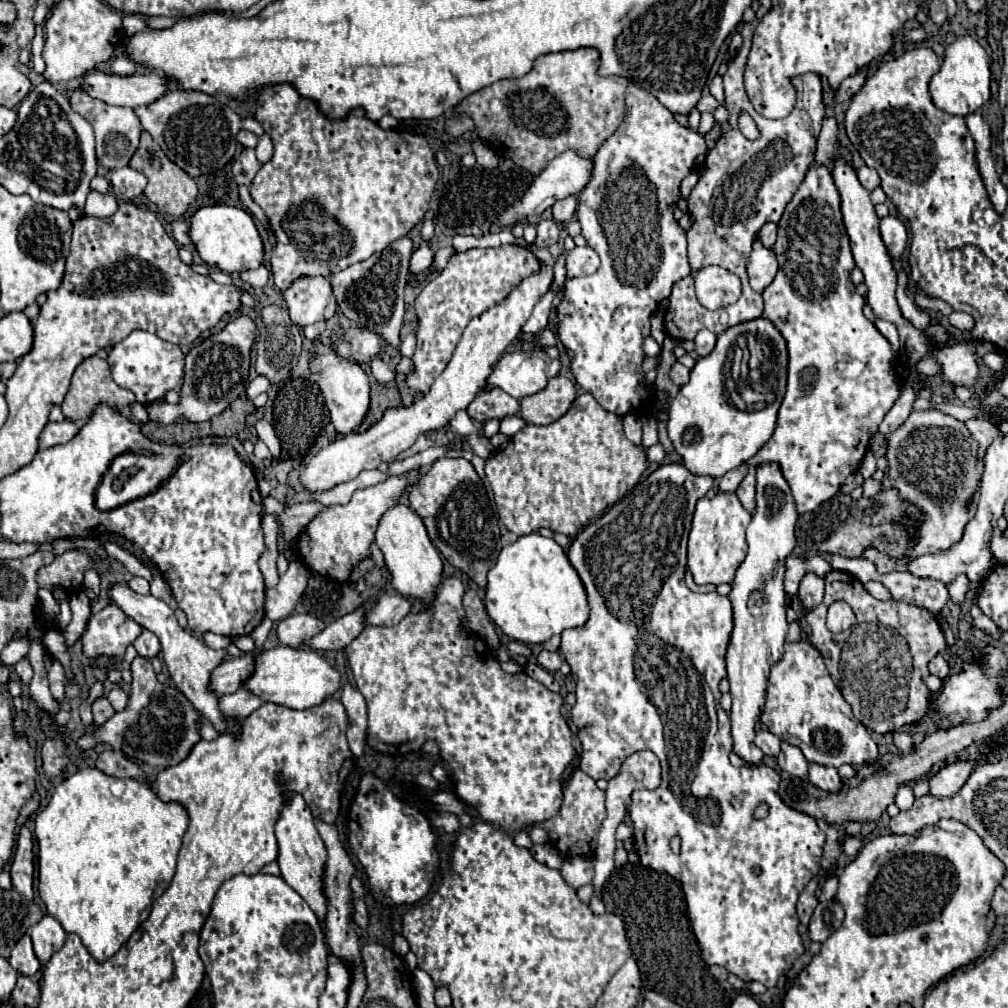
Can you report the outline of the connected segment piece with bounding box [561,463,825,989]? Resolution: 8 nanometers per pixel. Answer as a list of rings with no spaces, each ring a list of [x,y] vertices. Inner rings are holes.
[[[683,463],[659,465],[645,481],[641,481],[633,489],[633,493],[627,493],[619,503],[615,503],[607,513],[603,513],[597,521],[587,525],[573,539],[567,555],[569,555],[571,565],[577,569],[585,589],[587,589],[591,615],[589,615],[589,621],[581,629],[567,629],[567,631],[561,633],[561,637],[563,637],[561,653],[563,653],[565,661],[571,665],[571,675],[575,677],[577,703],[571,709],[571,721],[577,725],[577,729],[579,729],[577,735],[579,735],[579,741],[583,745],[581,771],[591,775],[593,779],[613,779],[619,773],[619,767],[621,767],[623,759],[633,755],[633,753],[637,753],[637,751],[641,751],[641,749],[649,749],[659,757],[661,769],[663,769],[659,789],[633,791],[633,795],[631,795],[629,817],[631,817],[635,849],[639,853],[639,859],[641,859],[641,863],[645,867],[651,867],[655,871],[663,871],[663,873],[671,875],[675,881],[681,883],[681,889],[685,893],[689,919],[691,919],[691,927],[693,927],[693,933],[695,933],[695,937],[699,941],[701,957],[703,957],[703,961],[707,965],[721,965],[729,973],[735,973],[737,977],[741,977],[747,983],[759,981],[759,983],[763,983],[765,987],[771,989],[771,987],[775,987],[777,979],[791,969],[793,961],[799,955],[803,955],[803,951],[805,951],[803,941],[801,941],[801,937],[797,933],[799,917],[797,917],[795,905],[797,905],[797,899],[799,899],[799,893],[803,891],[803,887],[821,869],[819,861],[823,857],[825,833],[819,831],[819,825],[817,825],[817,821],[813,817],[809,817],[807,813],[795,811],[795,809],[787,807],[781,801],[781,797],[777,793],[781,777],[777,775],[777,771],[773,771],[767,765],[761,765],[761,767],[755,767],[755,769],[749,767],[749,765],[733,767],[729,760],[729,754],[733,749],[731,721],[729,714],[719,705],[721,692],[718,688],[721,679],[725,677],[725,645],[729,645],[729,633],[733,629],[733,611],[731,611],[731,605],[729,605],[727,597],[723,597],[719,593],[703,593],[703,595],[693,593],[693,591],[687,589],[685,579],[683,579],[687,571],[687,542],[693,511],[695,511],[695,503],[713,487],[713,481],[715,479],[709,477],[709,475],[707,477],[699,477],[699,475],[689,473],[689,469]],[[761,801],[769,805],[769,817],[755,819],[753,811]],[[673,837],[681,839],[681,853],[679,855],[671,853],[669,841]],[[757,867],[761,869],[761,875],[755,875]]]

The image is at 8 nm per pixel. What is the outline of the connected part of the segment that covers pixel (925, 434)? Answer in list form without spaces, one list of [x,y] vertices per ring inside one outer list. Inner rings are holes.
[[[939,409],[911,411],[909,419],[889,435],[885,455],[889,463],[889,483],[897,489],[899,499],[913,503],[923,519],[917,521],[917,527],[911,527],[909,517],[895,523],[897,527],[905,527],[909,535],[915,537],[907,555],[893,561],[893,557],[875,547],[867,547],[863,551],[863,557],[877,567],[877,573],[891,573],[893,569],[907,571],[907,563],[915,559],[917,553],[939,553],[957,543],[965,521],[971,517],[967,503],[981,485],[981,461],[977,457],[977,449],[979,445],[967,431],[965,423],[941,413]]]

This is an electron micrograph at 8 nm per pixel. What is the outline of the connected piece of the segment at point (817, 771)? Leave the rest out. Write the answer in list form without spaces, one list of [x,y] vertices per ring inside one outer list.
[[[809,763],[809,773],[807,779],[813,781],[813,785],[837,793],[837,789],[841,789],[841,777],[837,775],[835,767],[829,765],[819,765],[819,763]]]

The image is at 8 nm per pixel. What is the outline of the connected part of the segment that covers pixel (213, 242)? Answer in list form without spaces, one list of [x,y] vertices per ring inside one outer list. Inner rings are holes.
[[[211,205],[201,207],[193,213],[189,225],[189,237],[195,243],[201,259],[209,267],[217,267],[225,273],[241,273],[247,269],[257,269],[263,261],[263,243],[251,215],[239,207],[229,205]]]

